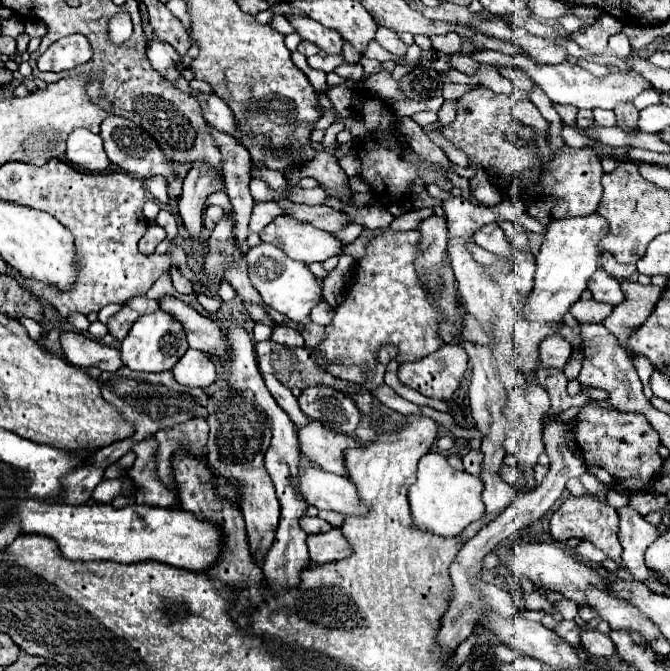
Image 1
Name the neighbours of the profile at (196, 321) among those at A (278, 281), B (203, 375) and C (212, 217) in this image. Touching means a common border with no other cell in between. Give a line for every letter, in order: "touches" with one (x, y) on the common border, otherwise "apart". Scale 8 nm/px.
A: apart
B: touches (199, 350)
C: apart

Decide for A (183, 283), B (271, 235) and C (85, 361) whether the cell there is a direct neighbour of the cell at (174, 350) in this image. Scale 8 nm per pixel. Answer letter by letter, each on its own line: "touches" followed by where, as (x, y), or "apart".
A: apart
B: apart
C: touches (120, 354)

